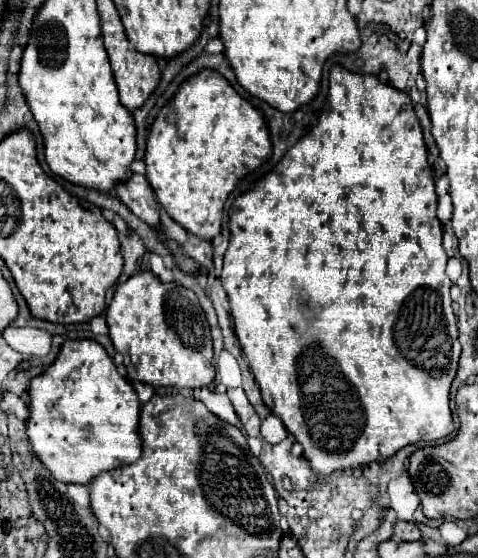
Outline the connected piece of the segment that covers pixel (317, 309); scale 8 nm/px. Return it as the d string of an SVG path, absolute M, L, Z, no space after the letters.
M338 64L330 70L328 100L320 110L316 126L312 126L266 176L258 178L250 190L242 192L232 202L228 222L230 244L224 254L222 288L230 300L236 336L260 386L264 404L282 418L288 432L304 446L304 456L310 460L312 470L320 476L334 470L366 466L368 462L382 462L406 444L440 440L454 430L448 394L458 368L460 342L450 300L452 282L446 276L448 254L442 246L442 224L436 216L436 206L438 198L434 192L434 176L428 166L422 128L410 96L388 82L382 82L374 74L354 74Z

